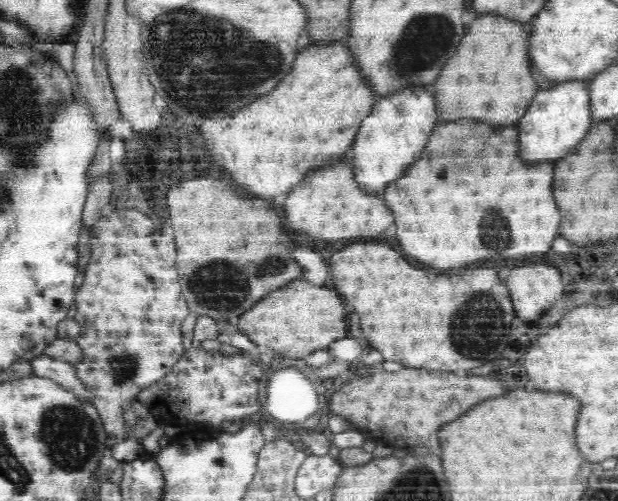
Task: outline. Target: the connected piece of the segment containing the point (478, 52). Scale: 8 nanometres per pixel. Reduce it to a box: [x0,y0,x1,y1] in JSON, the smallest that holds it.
[432,16,540,128]

